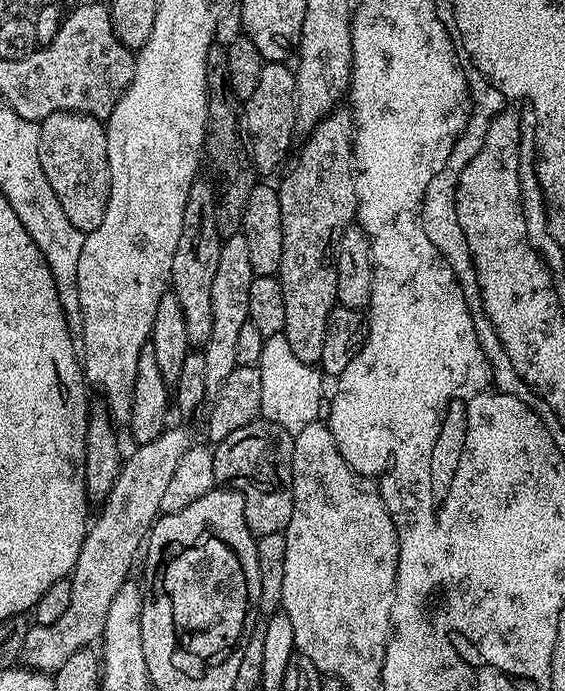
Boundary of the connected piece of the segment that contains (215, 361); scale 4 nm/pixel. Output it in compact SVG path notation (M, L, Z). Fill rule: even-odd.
M242 234L227 237L220 245L218 254L218 271L214 274L214 287L210 289L210 303L214 305L214 326L210 329L210 338L202 345L206 358L206 382L209 389L216 390L230 375L230 370L237 368L234 358L235 343L242 326L250 323L250 282L252 281L250 266L250 249L246 246L246 238Z

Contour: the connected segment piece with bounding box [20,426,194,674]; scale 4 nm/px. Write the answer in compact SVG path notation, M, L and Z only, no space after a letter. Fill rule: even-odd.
M165 427L163 434L152 444L136 444L133 452L127 453L126 459L120 465L120 473L110 490L110 494L104 498L100 517L91 521L90 527L84 533L82 550L78 550L78 562L72 568L70 586L70 607L58 618L58 622L50 622L50 626L36 624L26 634L24 645L20 651L23 663L33 672L46 672L55 674L58 666L63 666L70 657L78 654L78 650L95 645L104 635L106 626L106 614L110 614L110 602L114 602L114 594L129 579L128 571L132 568L132 559L136 551L141 551L146 537L152 531L152 525L161 515L162 497L170 478L174 475L174 469L182 459L182 454L194 443L191 436L184 428Z

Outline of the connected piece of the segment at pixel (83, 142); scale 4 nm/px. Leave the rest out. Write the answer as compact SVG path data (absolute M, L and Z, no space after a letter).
M55 112L50 114L45 120L39 121L40 141L38 142L38 158L42 162L42 171L46 173L46 182L50 182L50 190L58 194L58 202L62 206L62 211L66 218L70 218L70 226L74 226L82 233L90 233L98 230L102 226L102 218L106 214L106 202L108 201L108 187L110 186L110 166L108 165L108 155L106 154L106 138L108 137L105 125L93 116L86 116L83 112Z

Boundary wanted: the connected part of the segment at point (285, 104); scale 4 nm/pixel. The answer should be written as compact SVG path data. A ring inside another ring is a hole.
M264 63L254 94L250 94L250 98L243 101L240 131L244 149L248 151L252 167L257 173L272 172L284 159L285 161L289 159L288 147L292 144L292 132L297 131L296 74L287 63Z

